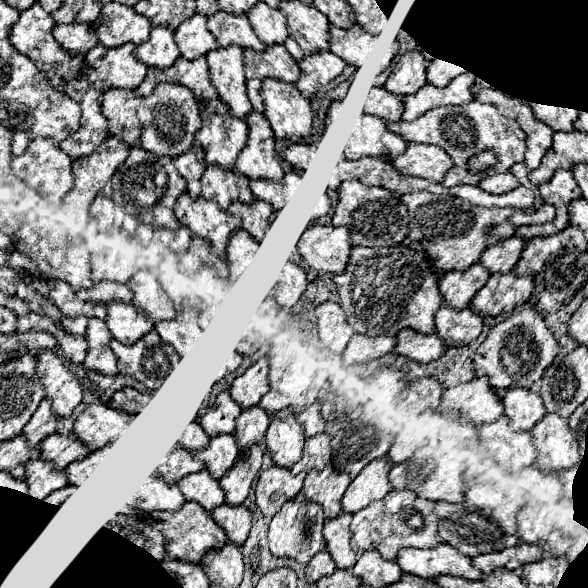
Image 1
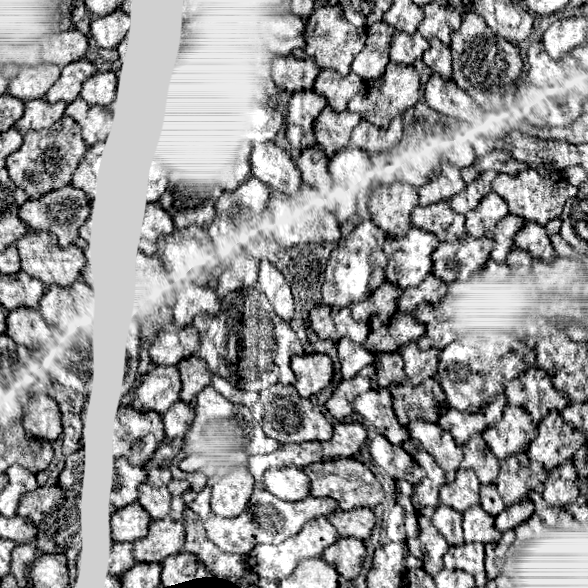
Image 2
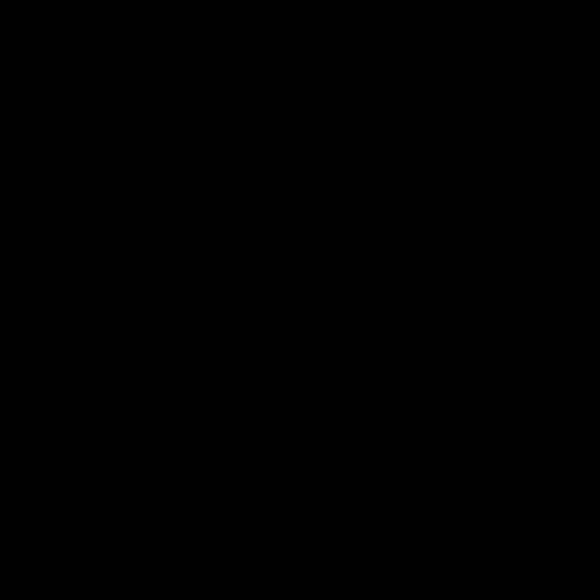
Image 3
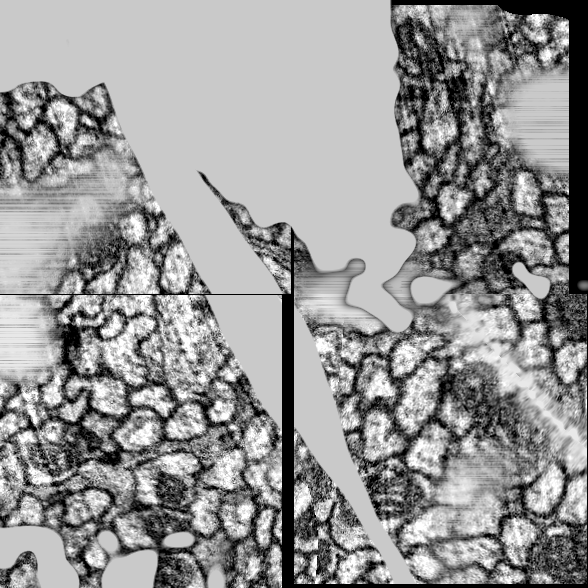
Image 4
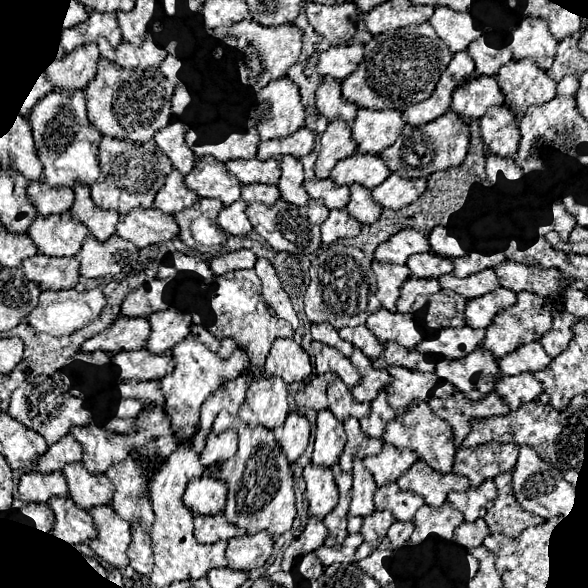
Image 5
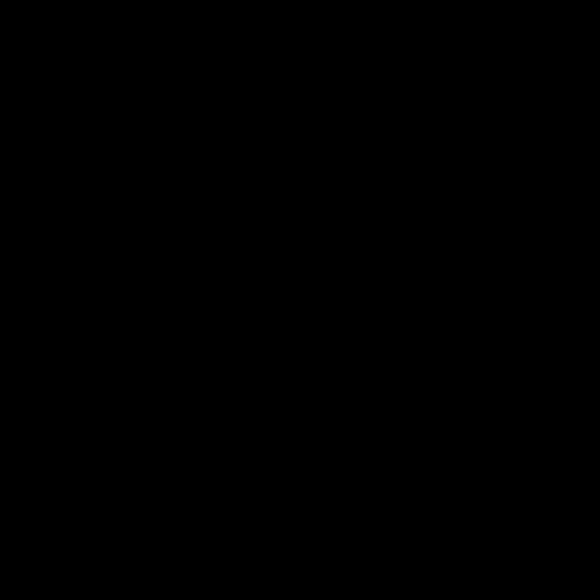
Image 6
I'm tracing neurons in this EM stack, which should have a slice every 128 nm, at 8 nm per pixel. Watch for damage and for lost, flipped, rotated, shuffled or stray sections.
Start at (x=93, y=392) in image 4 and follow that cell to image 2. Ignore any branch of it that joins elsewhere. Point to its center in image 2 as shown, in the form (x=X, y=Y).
(x=180, y=418)

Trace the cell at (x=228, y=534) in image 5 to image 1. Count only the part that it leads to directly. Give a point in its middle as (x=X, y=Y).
(x=462, y=127)

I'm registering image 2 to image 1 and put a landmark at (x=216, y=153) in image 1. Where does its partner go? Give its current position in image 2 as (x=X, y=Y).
(x=404, y=380)

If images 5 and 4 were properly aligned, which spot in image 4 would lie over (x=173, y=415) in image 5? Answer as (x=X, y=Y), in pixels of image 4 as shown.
(x=82, y=356)

